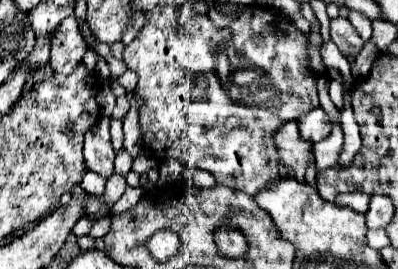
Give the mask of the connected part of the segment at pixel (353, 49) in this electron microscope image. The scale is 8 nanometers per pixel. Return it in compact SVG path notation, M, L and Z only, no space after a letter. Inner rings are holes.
M345 17L331 19L331 39L341 49L343 55L357 55L363 49L363 39L357 35L355 27Z

